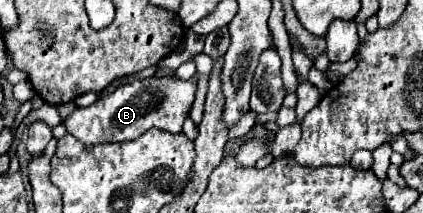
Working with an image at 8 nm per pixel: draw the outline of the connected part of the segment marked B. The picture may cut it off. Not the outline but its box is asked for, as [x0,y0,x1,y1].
[64,75,198,145]

